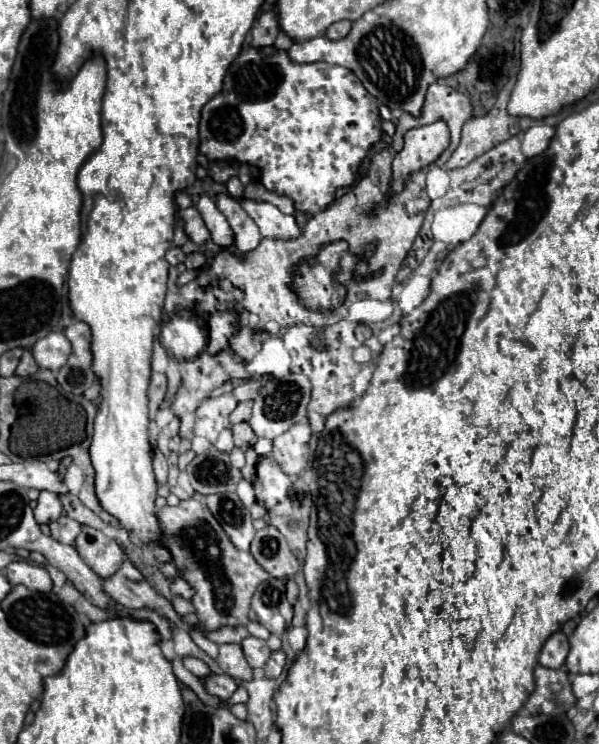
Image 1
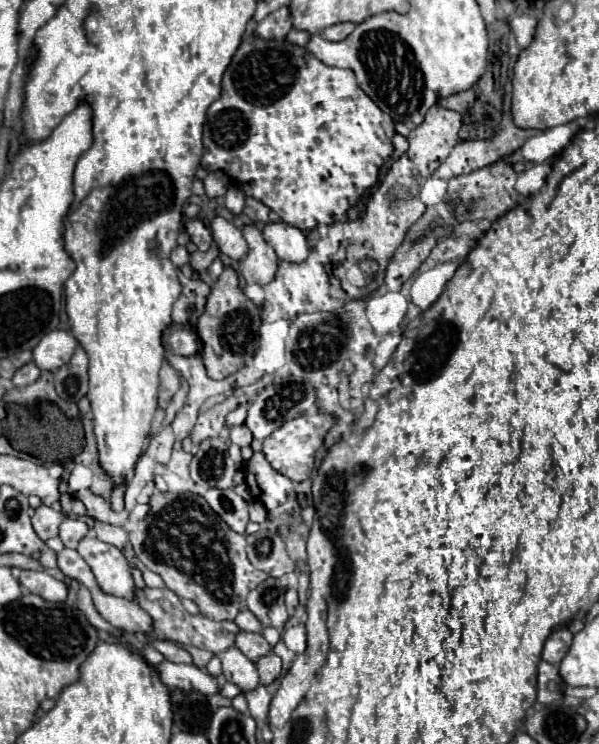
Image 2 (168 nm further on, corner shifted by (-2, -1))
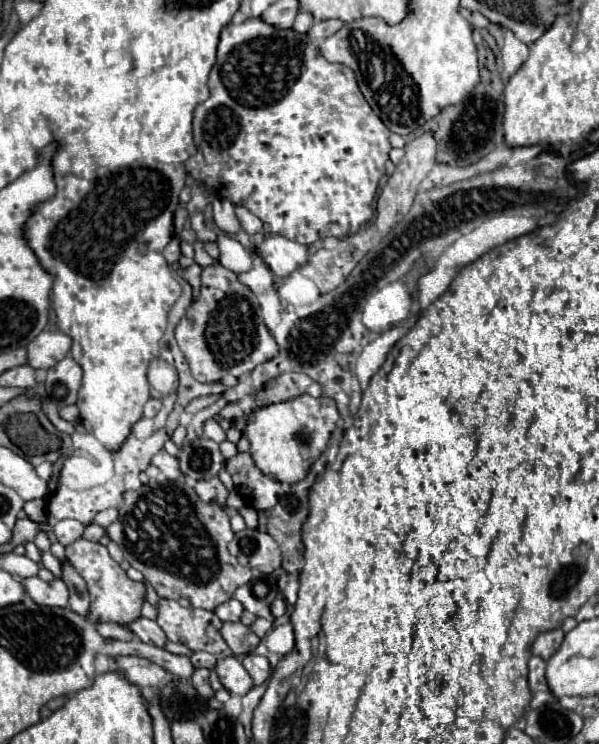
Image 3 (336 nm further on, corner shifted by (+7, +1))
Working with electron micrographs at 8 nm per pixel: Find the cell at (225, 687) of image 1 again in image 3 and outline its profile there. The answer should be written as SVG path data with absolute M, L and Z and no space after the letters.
M117 656L119 672L125 676L129 682L137 686L161 686L163 680L169 678L169 672L141 656Z

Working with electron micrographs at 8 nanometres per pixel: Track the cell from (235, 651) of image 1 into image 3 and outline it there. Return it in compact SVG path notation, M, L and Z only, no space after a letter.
M237 656L219 658L215 672L217 672L221 684L225 686L225 690L229 690L231 694L243 696L253 686L249 672L245 670L245 666L241 664L241 658L237 658Z

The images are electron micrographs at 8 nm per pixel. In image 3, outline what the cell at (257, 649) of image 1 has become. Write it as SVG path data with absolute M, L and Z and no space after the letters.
M225 622L223 628L221 628L221 634L223 634L227 646L229 646L229 648L233 650L233 654L237 654L237 656L251 654L251 652L257 648L257 644L261 642L261 640L253 634L253 630L251 630L249 626L241 624L241 622L235 622L235 624L233 624L233 622Z

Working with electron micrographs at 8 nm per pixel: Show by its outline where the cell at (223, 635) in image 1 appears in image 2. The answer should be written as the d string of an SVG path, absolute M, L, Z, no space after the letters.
M146 588L146 590L138 590L136 592L136 602L152 616L154 620L154 628L170 642L178 642L178 644L186 644L186 646L196 646L202 650L210 650L214 654L220 654L224 650L228 650L230 646L234 646L234 638L240 632L240 628L230 622L230 620L222 620L222 622L214 622L202 614L188 614L180 602L180 598L168 590L168 588Z

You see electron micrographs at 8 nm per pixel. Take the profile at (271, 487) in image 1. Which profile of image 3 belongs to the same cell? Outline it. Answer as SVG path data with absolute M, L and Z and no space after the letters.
M237 454L227 460L225 470L233 476L235 490L243 502L255 510L273 508L281 496L281 484L265 476L253 462L251 454Z

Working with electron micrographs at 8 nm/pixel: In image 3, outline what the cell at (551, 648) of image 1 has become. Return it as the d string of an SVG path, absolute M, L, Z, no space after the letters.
M561 628L549 630L549 632L543 632L535 638L531 652L533 652L533 656L549 660L555 654L555 650L561 646L561 642L563 642L563 630Z

